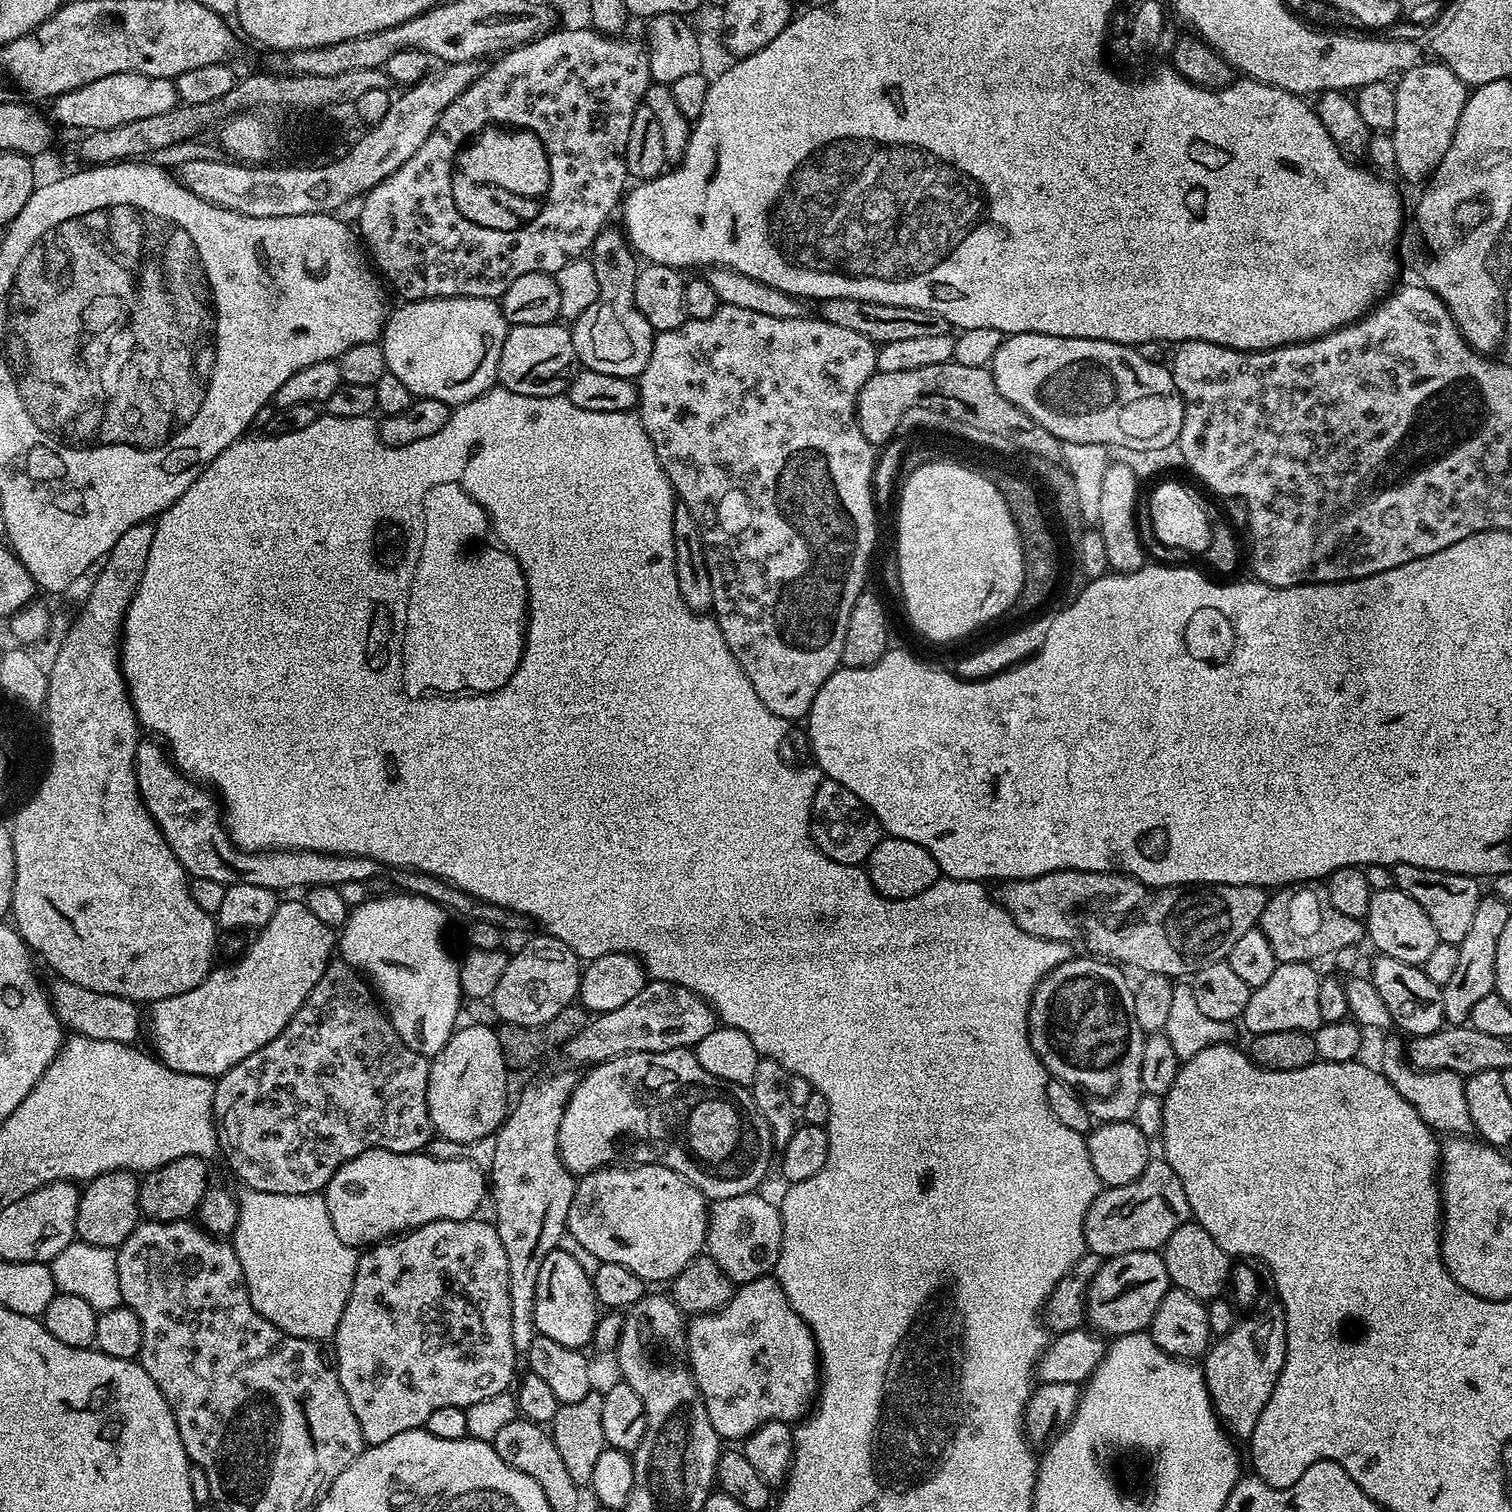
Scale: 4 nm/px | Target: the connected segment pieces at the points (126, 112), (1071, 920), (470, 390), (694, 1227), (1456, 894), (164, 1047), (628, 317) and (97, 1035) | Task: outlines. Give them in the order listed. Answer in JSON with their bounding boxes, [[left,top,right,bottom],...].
[[50,74,178,132],[998,870,1146,940],[382,296,510,406],[566,1164,709,1282],[1392,864,1482,944],[146,899,334,1078],[570,227,654,378],[50,979,142,1045]]

